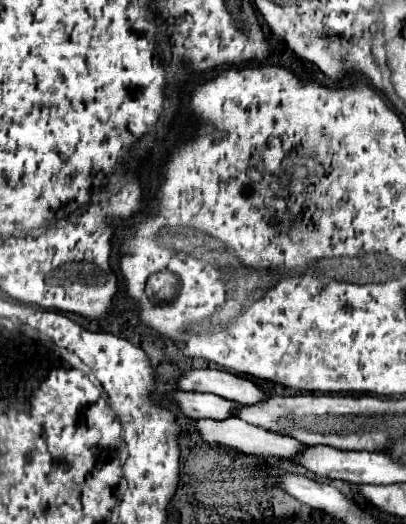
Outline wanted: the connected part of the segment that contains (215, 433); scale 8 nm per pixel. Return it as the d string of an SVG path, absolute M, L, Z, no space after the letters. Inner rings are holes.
M200 418L200 420L194 420L194 428L196 428L198 436L200 436L204 442L208 442L210 446L232 448L232 450L238 450L238 452L248 454L248 456L292 458L292 456L304 446L304 444L300 444L298 440L294 440L294 438L290 438L290 436L282 436L282 434L276 434L276 432L268 432L268 430L264 430L264 428L246 424L244 420L236 420L236 418L224 418L224 420Z

